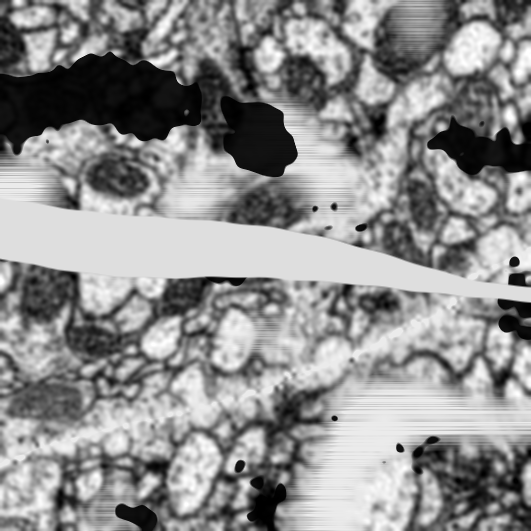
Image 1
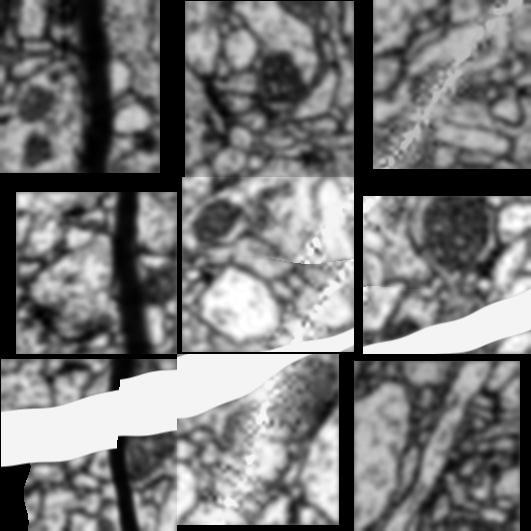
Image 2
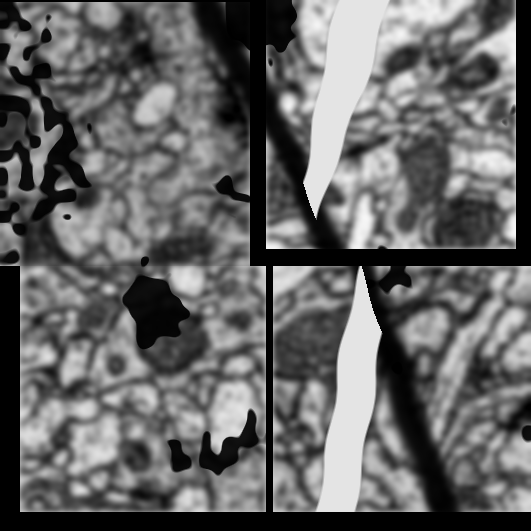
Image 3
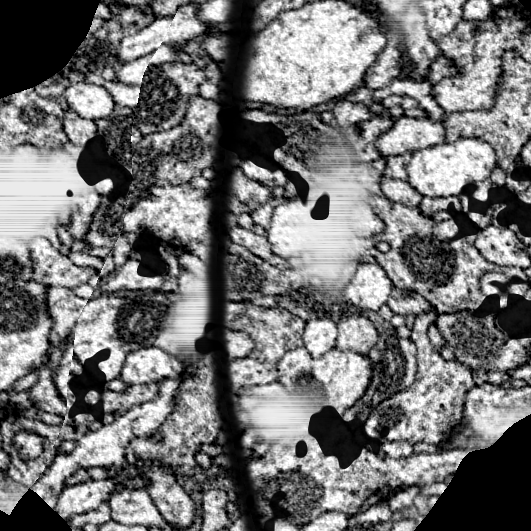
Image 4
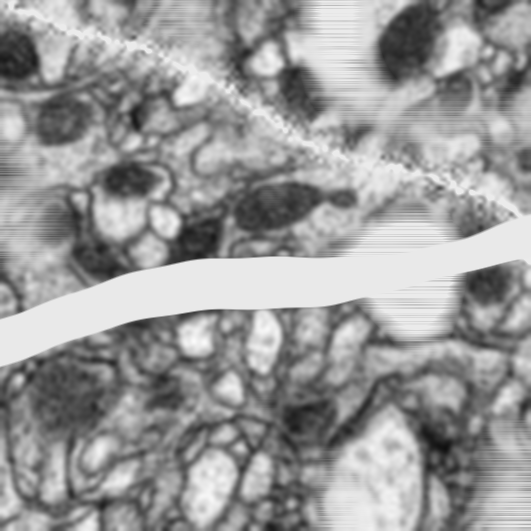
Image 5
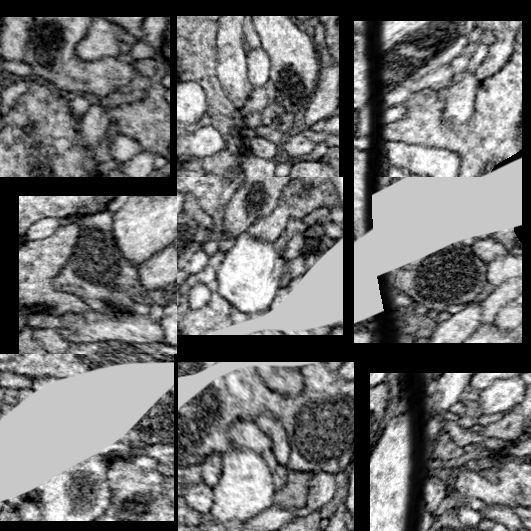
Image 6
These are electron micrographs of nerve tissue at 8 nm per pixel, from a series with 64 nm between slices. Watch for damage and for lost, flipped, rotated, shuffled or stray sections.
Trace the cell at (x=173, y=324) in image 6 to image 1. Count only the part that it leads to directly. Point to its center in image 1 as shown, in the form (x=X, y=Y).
(x=161, y=340)

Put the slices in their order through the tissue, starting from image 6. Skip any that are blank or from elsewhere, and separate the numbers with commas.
6, 2, 3, 4, 5, 1

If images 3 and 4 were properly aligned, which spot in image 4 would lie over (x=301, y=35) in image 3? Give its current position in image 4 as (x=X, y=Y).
(x=29, y=359)

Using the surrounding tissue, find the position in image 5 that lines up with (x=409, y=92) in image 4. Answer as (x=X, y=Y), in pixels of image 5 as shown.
(x=287, y=519)

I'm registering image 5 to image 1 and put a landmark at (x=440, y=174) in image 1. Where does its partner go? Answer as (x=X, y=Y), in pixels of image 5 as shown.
(x=422, y=142)

